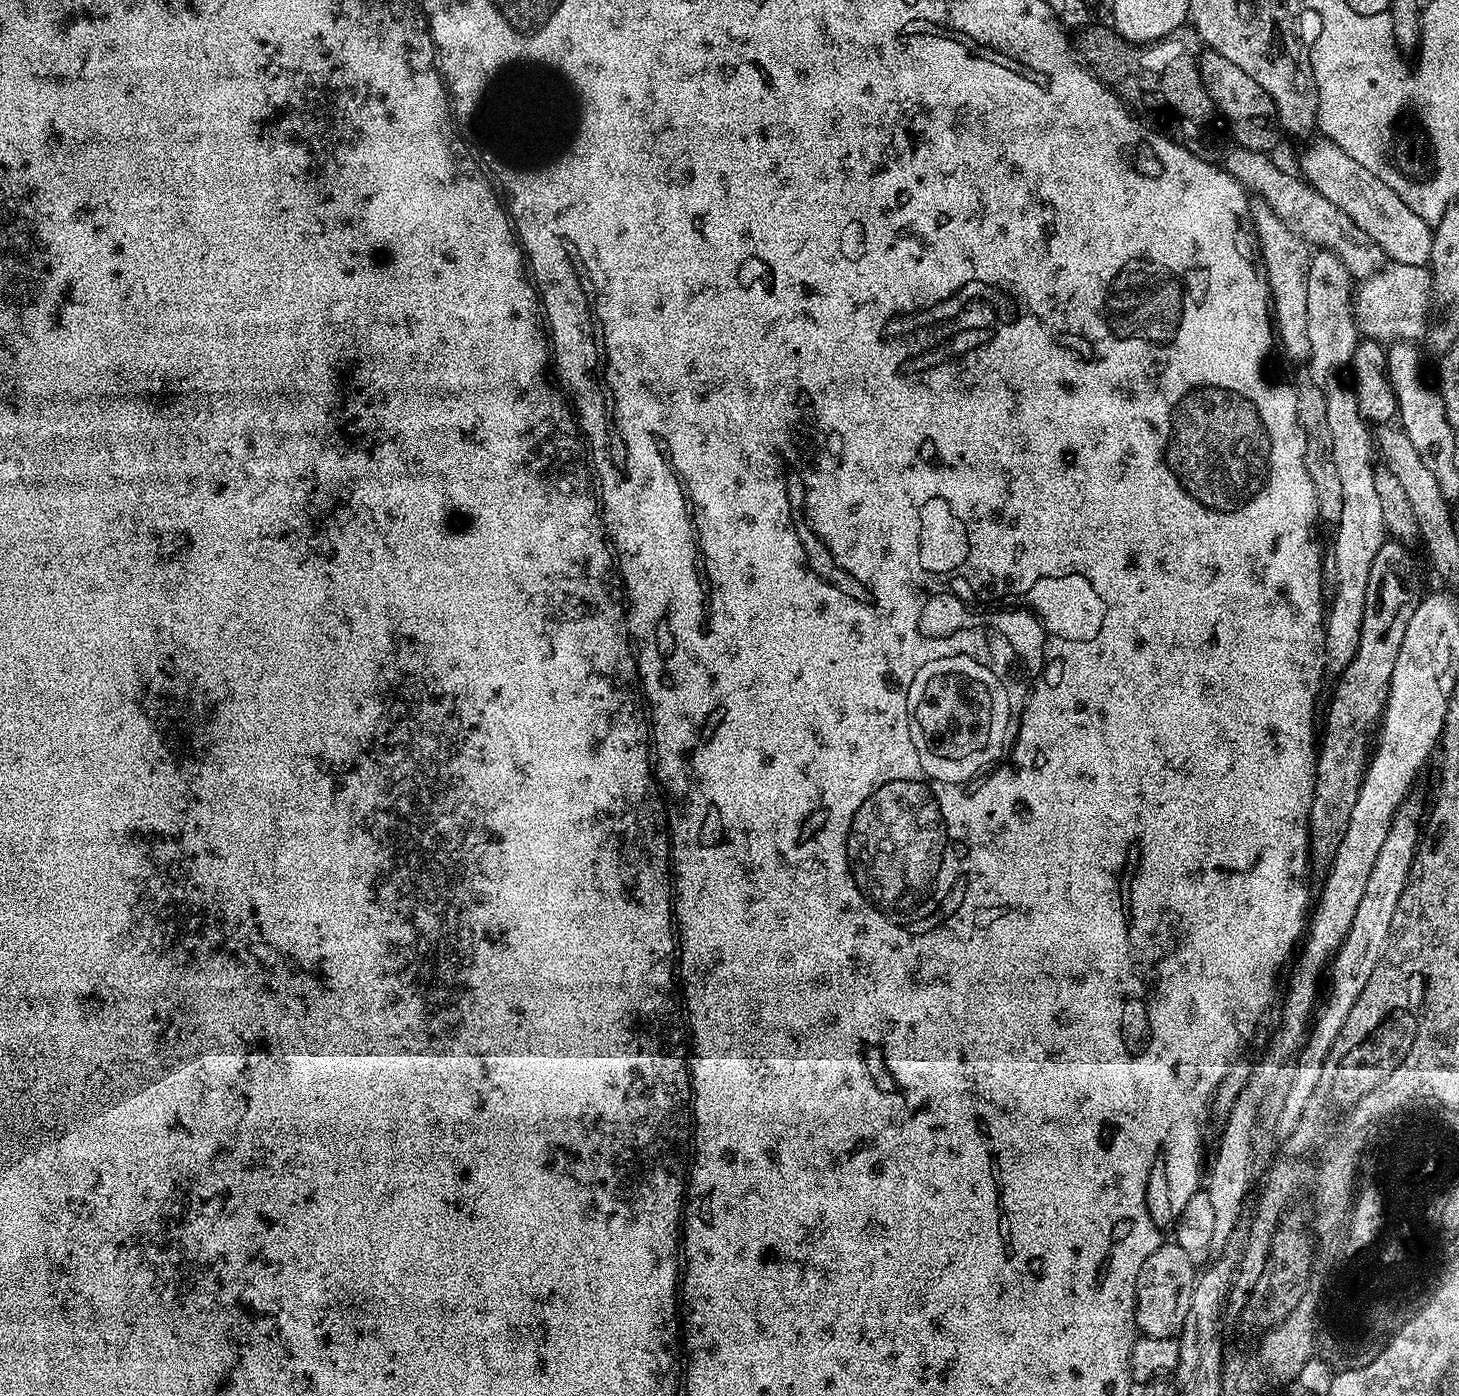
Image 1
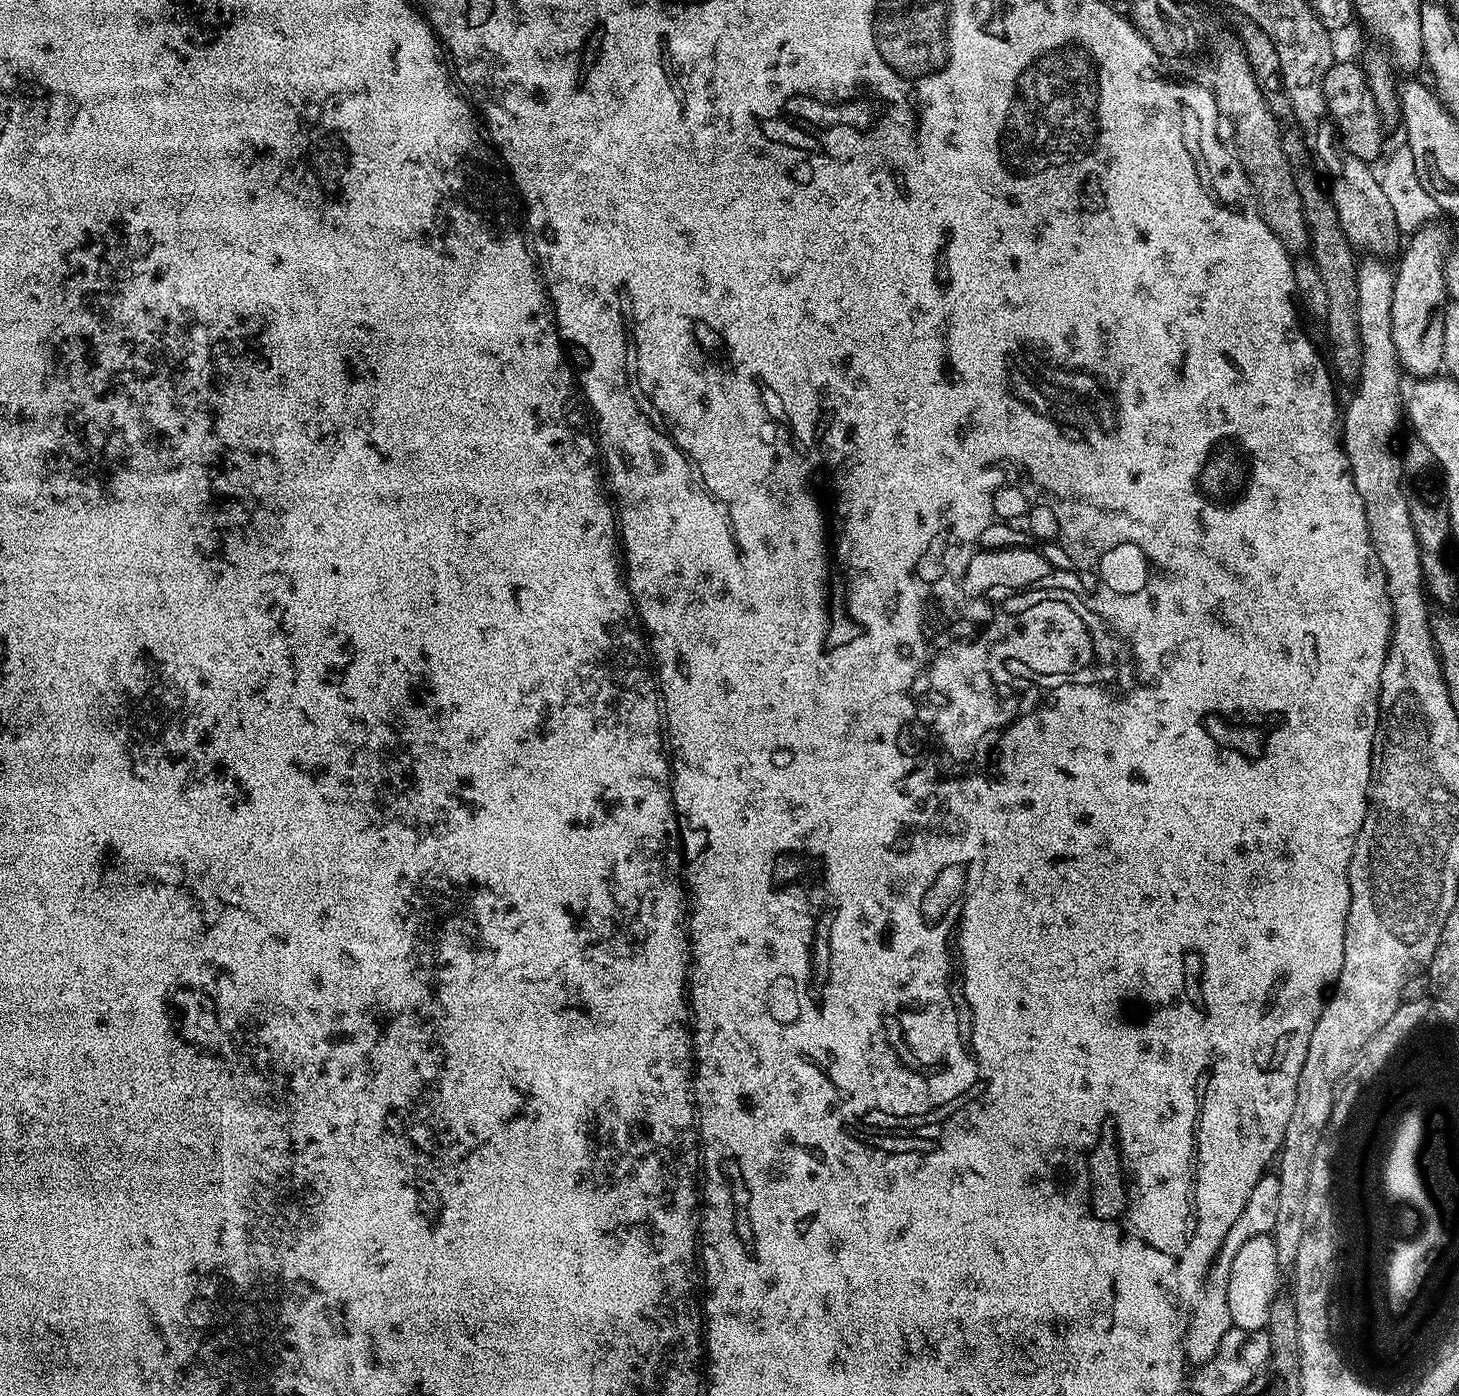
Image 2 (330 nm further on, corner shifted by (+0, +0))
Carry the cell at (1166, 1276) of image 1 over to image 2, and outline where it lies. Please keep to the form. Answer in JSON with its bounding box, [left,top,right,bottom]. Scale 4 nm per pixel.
[1184,1174,1279,1366]

